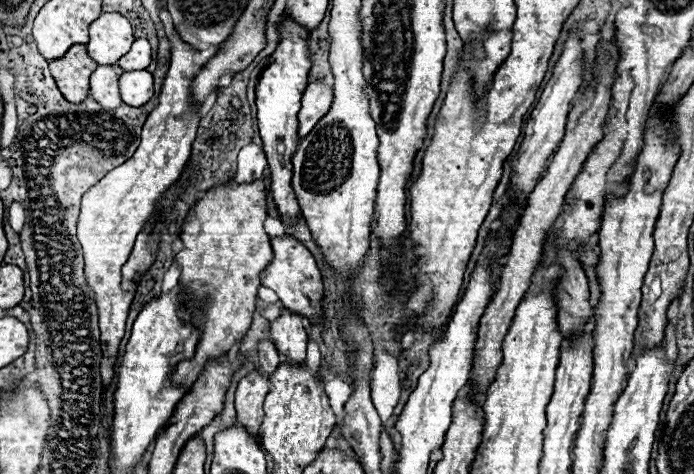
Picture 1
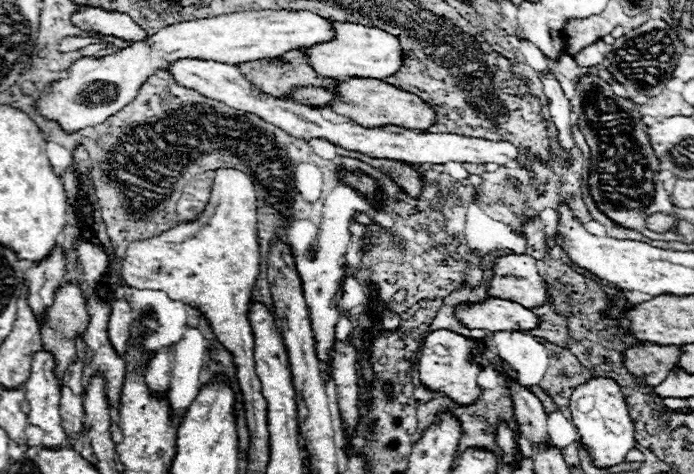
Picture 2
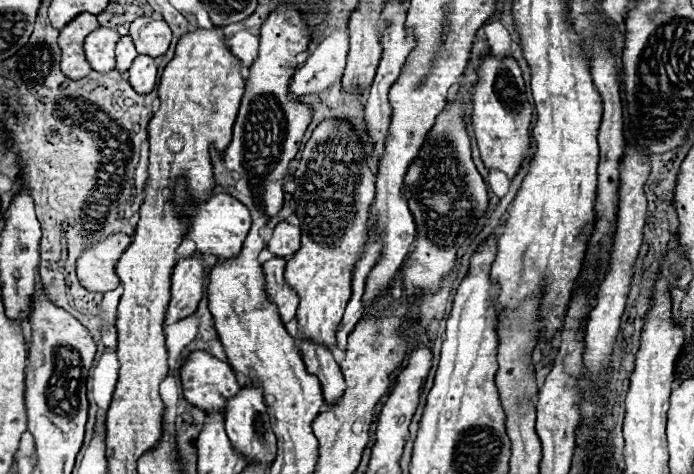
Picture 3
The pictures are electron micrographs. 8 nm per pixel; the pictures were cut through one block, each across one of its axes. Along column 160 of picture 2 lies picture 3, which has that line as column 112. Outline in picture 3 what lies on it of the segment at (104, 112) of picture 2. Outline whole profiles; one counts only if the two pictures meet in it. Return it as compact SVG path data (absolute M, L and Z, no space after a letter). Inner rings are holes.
M100 26L98 30L94 30L86 36L84 50L86 50L86 58L92 66L92 70L96 70L96 72L114 70L114 66L116 66L114 48L118 44L118 38L120 38L120 34L116 30L104 28L104 26Z

